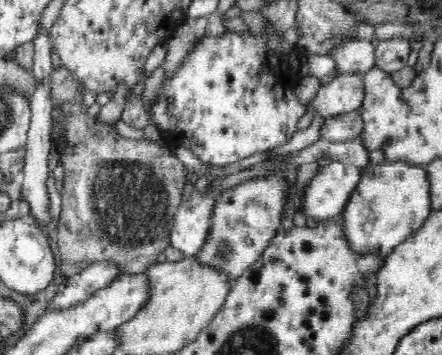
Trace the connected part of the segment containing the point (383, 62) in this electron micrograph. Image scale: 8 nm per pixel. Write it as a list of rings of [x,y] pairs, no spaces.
[[[409,38],[376,42],[375,66],[391,74],[411,63],[414,54]]]

